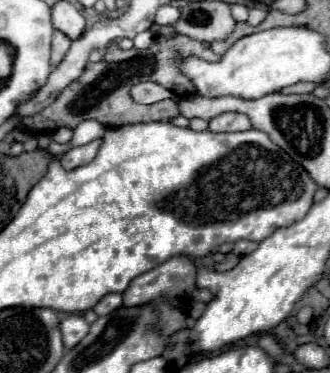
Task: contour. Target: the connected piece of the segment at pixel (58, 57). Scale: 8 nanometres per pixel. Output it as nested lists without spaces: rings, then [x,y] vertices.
[[[61,31],[53,33],[53,51],[51,51],[51,65],[53,67],[57,67],[63,61],[69,45],[71,45],[71,39],[67,35],[63,35]]]

